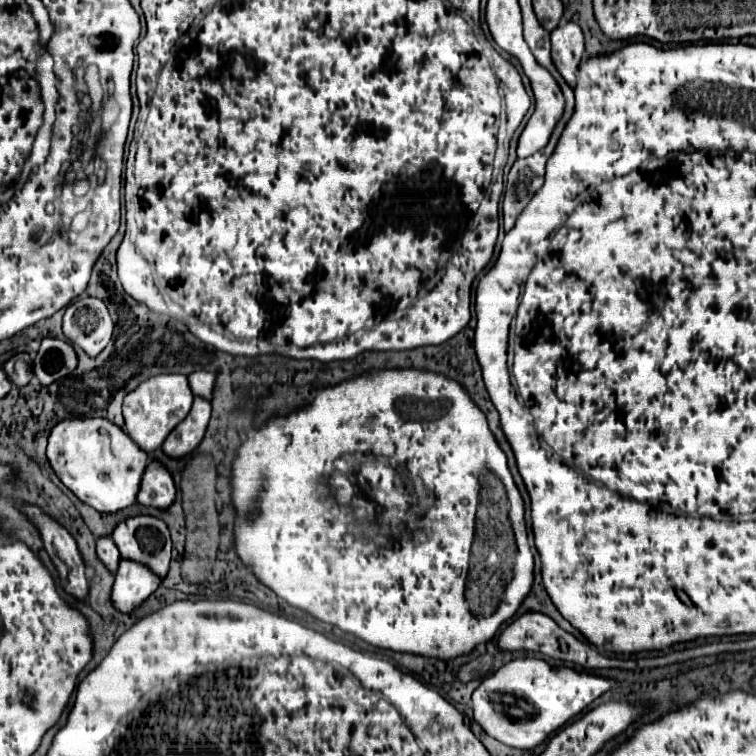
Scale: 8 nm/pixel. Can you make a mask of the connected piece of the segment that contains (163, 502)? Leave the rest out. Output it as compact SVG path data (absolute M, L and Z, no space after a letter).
M153 458L147 464L147 470L143 474L137 502L145 506L155 506L155 508L167 508L175 500L175 492L177 490L169 470L159 460Z

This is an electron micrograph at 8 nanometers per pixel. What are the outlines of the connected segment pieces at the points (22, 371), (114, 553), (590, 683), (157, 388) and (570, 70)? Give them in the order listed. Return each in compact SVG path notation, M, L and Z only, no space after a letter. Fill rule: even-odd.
M25 352L11 356L1 368L3 368L3 372L7 374L7 378L11 378L11 382L13 382L15 386L25 386L25 384L29 384L29 380L33 378L31 358L29 358L29 354L25 354Z
M99 536L97 538L97 556L111 572L117 570L121 556L119 556L119 550L115 550L115 542L111 542L111 536Z
M517 658L477 686L471 698L473 718L491 738L511 748L531 750L617 684L613 678L577 672L567 666L553 668L539 658Z
M159 374L141 382L135 390L131 390L123 400L123 418L125 430L131 440L145 452L155 452L161 448L169 432L189 414L193 392L189 388L187 376L183 374Z
M567 22L565 26L557 26L551 32L551 56L565 78L565 82L573 88L575 86L575 72L583 58L583 32L575 22Z

